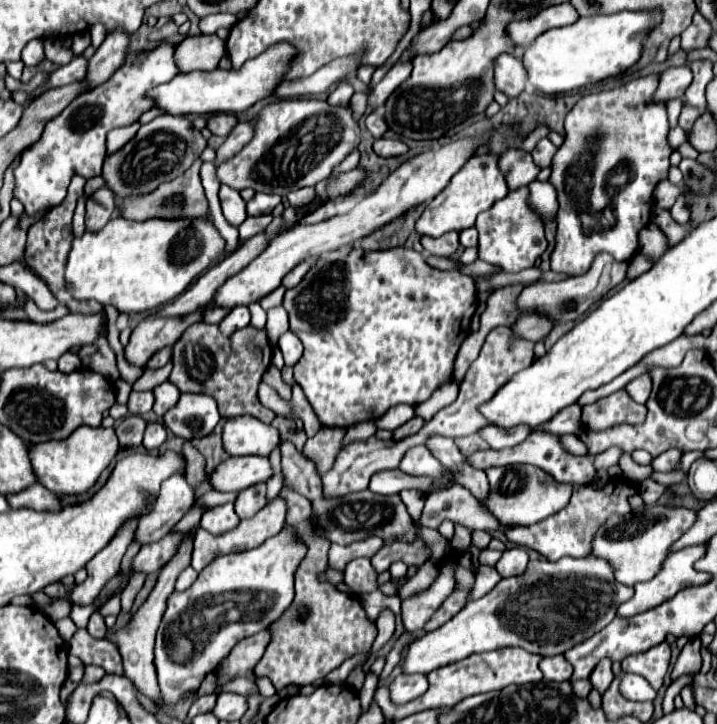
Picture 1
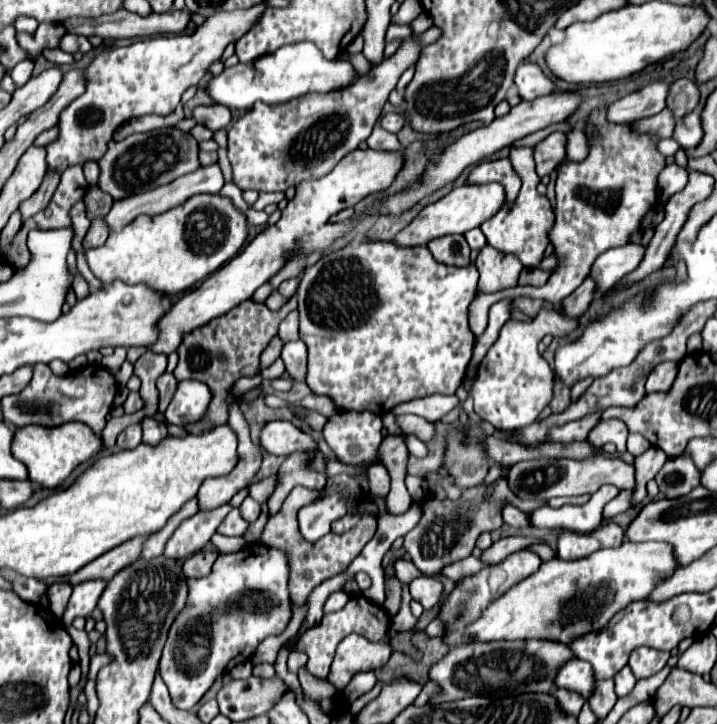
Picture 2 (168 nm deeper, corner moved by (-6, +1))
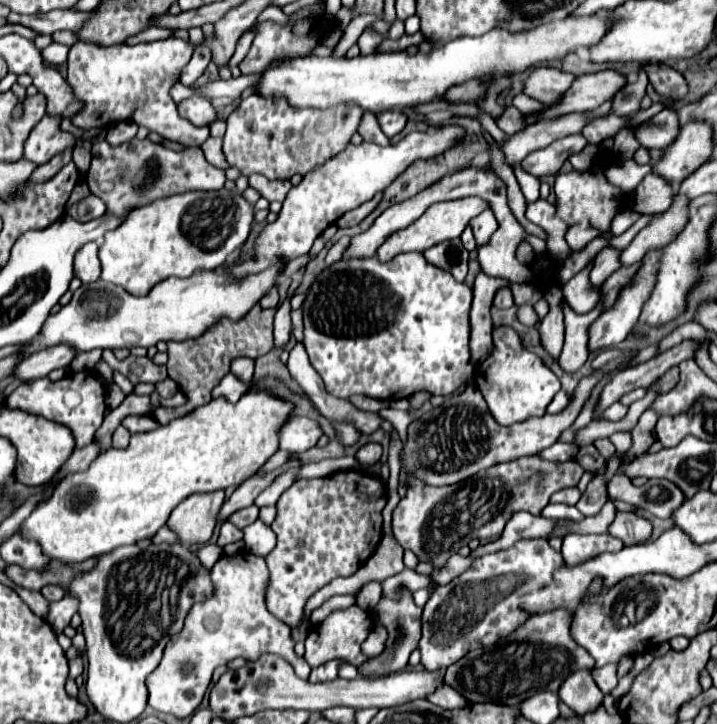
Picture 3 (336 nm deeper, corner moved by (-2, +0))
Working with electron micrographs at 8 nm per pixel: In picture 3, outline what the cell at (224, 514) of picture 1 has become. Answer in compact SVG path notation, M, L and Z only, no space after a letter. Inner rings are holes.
M226 521L220 529L220 537L218 537L218 545L226 547L228 543L236 543L242 539L242 531L238 527L234 527L230 521Z

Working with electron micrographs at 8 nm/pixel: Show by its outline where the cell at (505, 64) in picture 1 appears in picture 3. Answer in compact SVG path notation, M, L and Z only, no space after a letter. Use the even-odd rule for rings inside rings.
M538 67L526 79L524 93L542 103L554 103L562 99L562 95L570 89L574 79L576 75L572 73L552 69L552 67Z

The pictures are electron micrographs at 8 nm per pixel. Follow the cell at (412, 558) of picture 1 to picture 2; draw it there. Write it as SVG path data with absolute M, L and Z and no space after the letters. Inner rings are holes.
M498 480L494 484L494 492L488 500L484 500L486 490L488 490L488 486L466 488L458 502L452 502L452 500L434 502L434 498L430 498L430 496L426 496L420 502L424 506L426 514L422 516L422 522L414 530L410 530L410 534L406 534L404 550L422 574L436 574L446 564L452 564L456 560L470 556L476 546L476 538L482 532L492 532L502 526L502 516L498 514L498 506L502 506L502 502L514 502L524 512L544 506L544 502L518 502L518 498L514 498L514 494L510 494L506 480Z

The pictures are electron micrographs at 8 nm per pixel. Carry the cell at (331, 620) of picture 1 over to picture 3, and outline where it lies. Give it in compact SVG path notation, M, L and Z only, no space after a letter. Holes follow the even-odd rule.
M352 605L348 609L336 609L322 623L314 625L308 631L304 659L308 661L310 667L318 667L322 663L328 663L328 661L334 661L334 659L346 659L348 663L358 667L360 663L366 661L366 657L360 651L360 645L368 637L368 633L372 631L372 627L374 627L374 623L372 623L370 613L360 609L358 605Z

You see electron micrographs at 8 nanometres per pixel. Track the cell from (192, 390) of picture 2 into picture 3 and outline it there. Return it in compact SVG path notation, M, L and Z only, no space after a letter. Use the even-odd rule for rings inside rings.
M166 377L164 381L156 383L156 391L158 391L160 397L172 397L178 391L178 385L170 377Z

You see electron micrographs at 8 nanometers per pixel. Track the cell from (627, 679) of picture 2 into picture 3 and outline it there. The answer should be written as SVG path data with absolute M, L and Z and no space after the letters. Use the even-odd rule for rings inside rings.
M606 665L606 667L592 669L592 677L594 677L594 681L596 681L596 685L600 687L602 693L610 693L618 683L616 665Z

